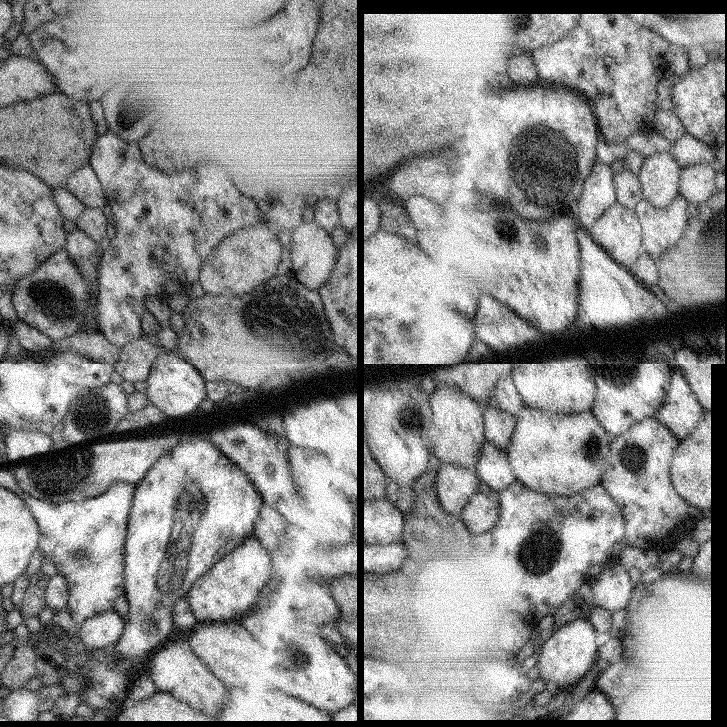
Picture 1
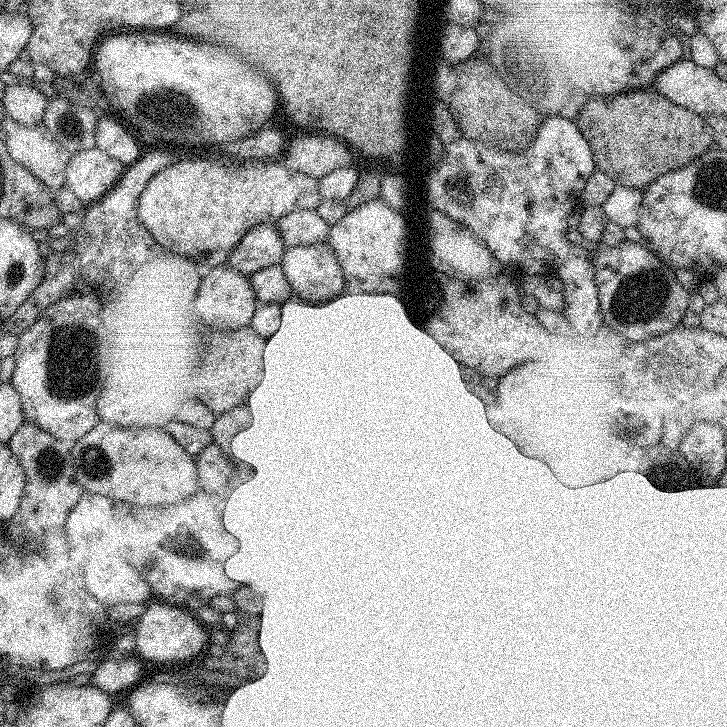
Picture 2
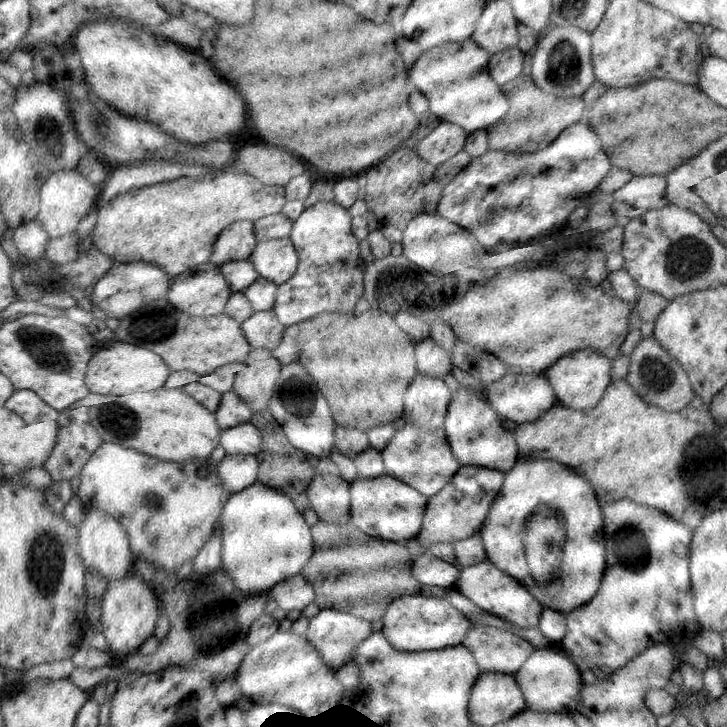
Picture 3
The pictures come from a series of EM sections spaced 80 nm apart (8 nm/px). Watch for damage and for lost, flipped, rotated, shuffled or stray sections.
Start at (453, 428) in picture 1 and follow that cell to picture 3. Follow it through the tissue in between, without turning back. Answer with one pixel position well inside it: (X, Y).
(255, 380)

